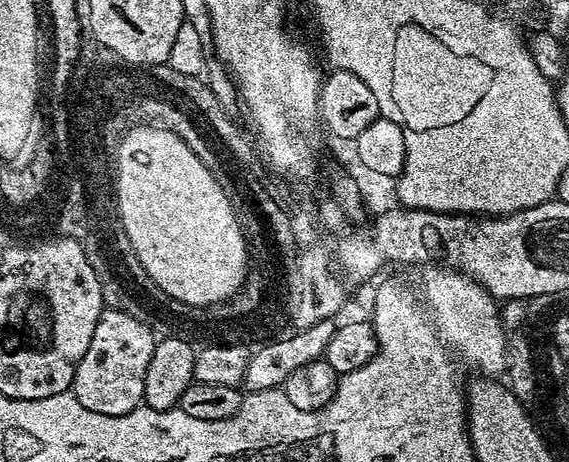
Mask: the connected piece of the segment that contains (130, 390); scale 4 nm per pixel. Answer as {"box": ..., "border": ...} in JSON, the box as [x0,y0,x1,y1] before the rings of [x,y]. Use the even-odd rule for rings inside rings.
{"box":[70,308,158,415],"border":[[[105,308],[98,319],[98,327],[94,327],[94,339],[90,339],[90,347],[86,347],[86,355],[76,368],[70,392],[90,411],[98,411],[98,415],[126,415],[130,411],[141,408],[146,387],[146,367],[150,367],[150,355],[154,355],[154,347],[158,337],[146,323],[134,319],[124,311]]]}

